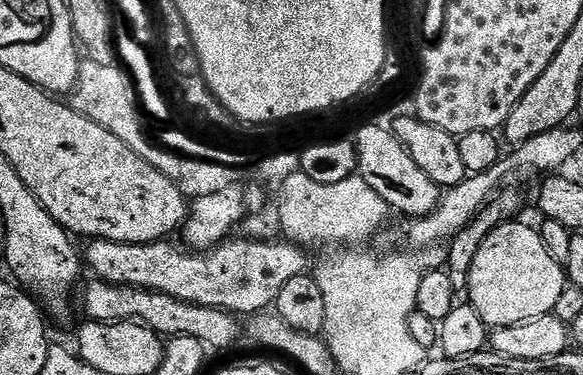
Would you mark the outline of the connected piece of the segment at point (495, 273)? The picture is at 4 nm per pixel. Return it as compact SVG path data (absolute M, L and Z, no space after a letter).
M509 219L483 239L471 263L467 301L479 311L486 327L502 329L550 316L566 284L564 268L547 255L540 232L534 226L532 229L520 225L517 219Z

